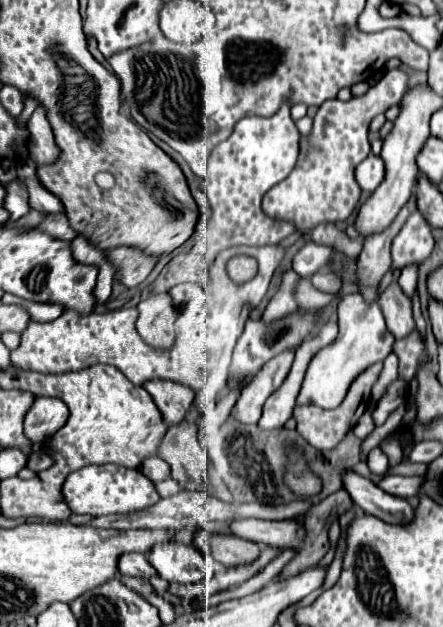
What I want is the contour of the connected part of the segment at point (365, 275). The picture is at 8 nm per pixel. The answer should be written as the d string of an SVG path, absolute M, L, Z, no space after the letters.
M413 191L411 199L403 205L403 209L393 219L393 223L385 231L369 235L363 243L363 251L361 251L359 263L357 263L357 273L359 273L361 295L369 301L375 299L377 283L391 269L391 241L397 235L397 231L401 229L401 225L405 223L407 215L411 215L417 209L415 201L417 199L415 199L415 191Z

